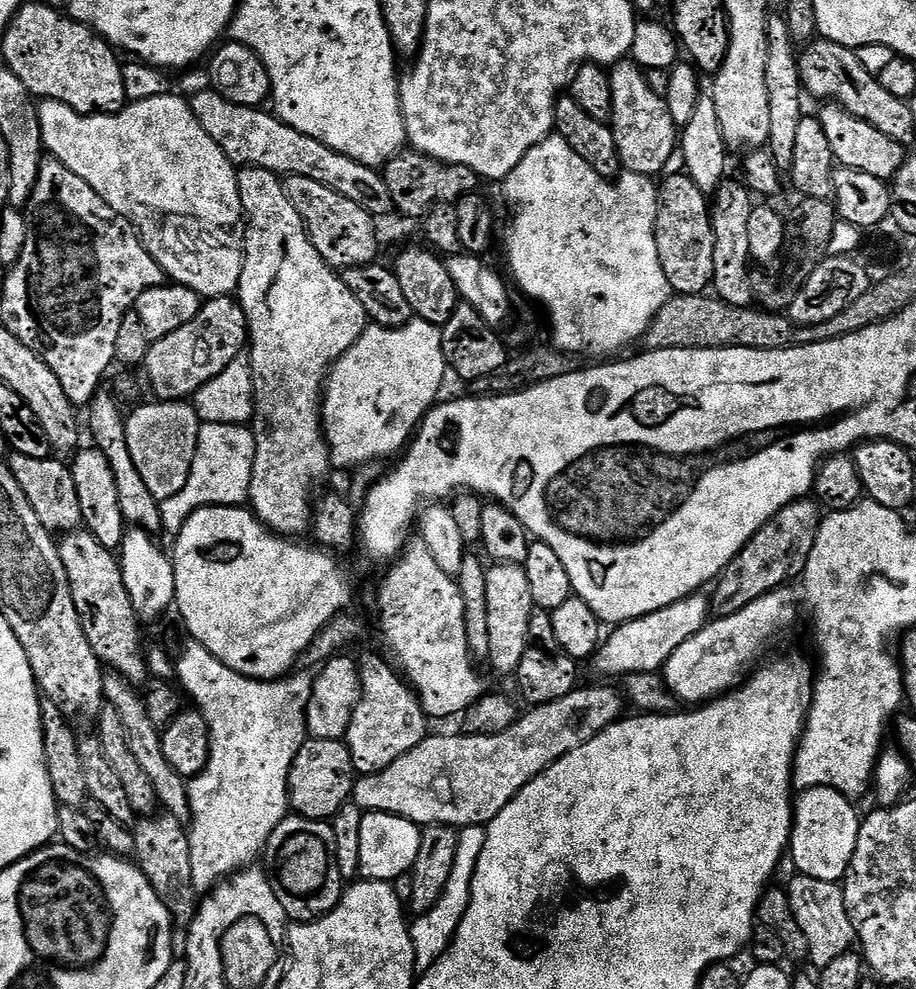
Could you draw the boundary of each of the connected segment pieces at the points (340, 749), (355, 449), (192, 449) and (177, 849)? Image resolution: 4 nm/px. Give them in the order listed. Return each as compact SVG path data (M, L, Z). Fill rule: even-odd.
M308 738L290 766L288 802L291 811L307 820L331 821L333 816L352 798L358 773L344 740L314 740Z
M414 318L401 328L365 328L358 342L333 364L324 386L322 423L331 467L356 470L368 466L379 456L395 457L413 439L429 408L437 403L436 395L444 384L444 372L444 334L437 325Z
M162 400L144 404L131 413L127 413L124 425L126 426L126 443L130 445L130 458L134 458L134 467L138 474L142 474L150 494L154 498L164 501L166 498L174 498L186 486L186 478L190 478L190 466L194 466L194 454L198 450L198 434L201 421L195 407L183 400Z
M153 814L139 822L141 824L137 823L134 828L134 834L136 830L134 863L144 871L150 886L154 886L158 898L162 898L173 921L177 925L187 926L196 917L198 893L194 886L194 870L190 870L190 842L185 821L167 814Z

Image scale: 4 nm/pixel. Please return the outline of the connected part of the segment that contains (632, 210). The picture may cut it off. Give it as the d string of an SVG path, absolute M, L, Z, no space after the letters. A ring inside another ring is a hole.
M553 134L538 142L538 146L526 150L526 158L522 158L522 162L518 162L514 170L510 170L510 174L502 182L502 188L508 191L508 196L514 203L520 204L520 209L517 210L516 217L508 228L508 264L512 267L512 276L516 279L517 286L526 295L540 300L541 306L548 311L548 320L552 323L551 343L568 355L581 358L587 356L612 358L620 354L615 352L630 347L635 340L637 343L650 326L652 319L662 310L662 306L666 306L666 302L673 295L670 282L666 280L666 274L663 273L662 263L659 262L658 243L655 241L655 220L660 196L657 181L651 176L624 170L613 182L609 177L600 176L598 170L586 166L586 162L582 162L582 158L578 158L578 154L570 150L570 142L566 142L566 138Z

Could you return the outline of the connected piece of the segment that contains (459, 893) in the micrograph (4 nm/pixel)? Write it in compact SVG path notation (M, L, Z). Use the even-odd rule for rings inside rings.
M480 826L465 828L459 833L458 846L454 854L454 870L450 870L450 882L446 882L442 898L438 898L438 902L430 911L417 915L416 921L411 921L417 969L423 970L434 966L438 958L442 958L444 951L452 945L452 939L456 936L469 902L472 901L472 879L476 873L476 863L482 854L482 846L486 846L487 837L487 831Z

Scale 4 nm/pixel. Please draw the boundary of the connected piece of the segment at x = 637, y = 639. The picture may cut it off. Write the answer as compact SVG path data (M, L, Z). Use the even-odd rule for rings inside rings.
M693 594L682 598L678 602L674 602L670 606L666 606L662 610L654 610L650 614L640 616L637 620L627 620L624 624L617 624L611 629L612 632L603 637L602 643L596 649L596 655L591 657L590 664L596 667L596 672L600 676L617 676L623 678L632 675L635 672L638 674L659 673L663 669L670 654L686 642L688 638L694 637L703 630L705 624L710 620L710 600L707 595Z

